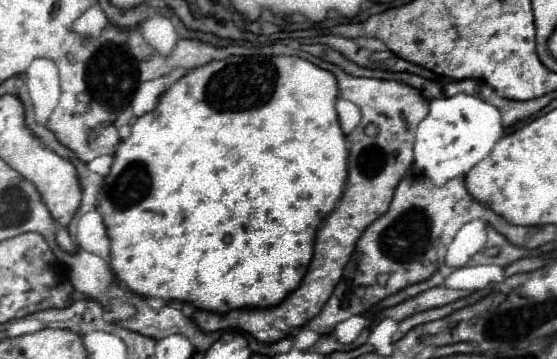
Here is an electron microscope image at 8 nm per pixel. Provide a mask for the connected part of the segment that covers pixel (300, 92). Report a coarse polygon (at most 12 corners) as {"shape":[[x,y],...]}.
{"shape":[[335,75],[175,81],[99,197],[143,297],[279,305],[347,181]]}

